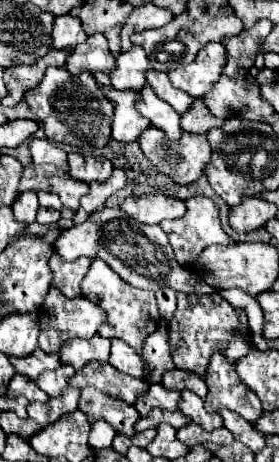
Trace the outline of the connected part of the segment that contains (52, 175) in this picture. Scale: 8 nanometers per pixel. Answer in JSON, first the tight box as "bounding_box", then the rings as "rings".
{"bounding_box":[17,165,89,209],"rings":[[[27,165],[23,169],[23,177],[19,181],[17,191],[47,191],[59,195],[65,207],[79,209],[79,199],[89,191],[89,185],[85,181],[73,179],[67,171],[61,171],[57,167],[45,167],[45,165]]]}

